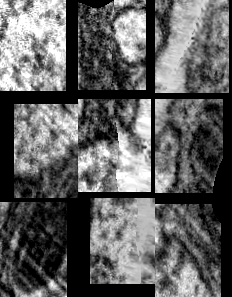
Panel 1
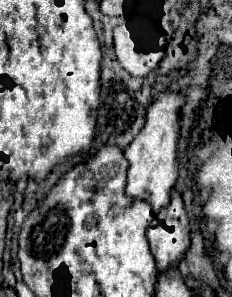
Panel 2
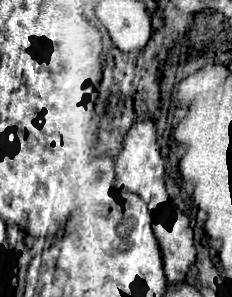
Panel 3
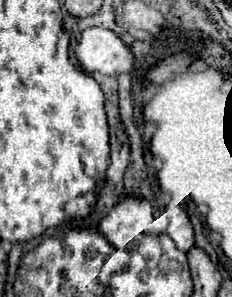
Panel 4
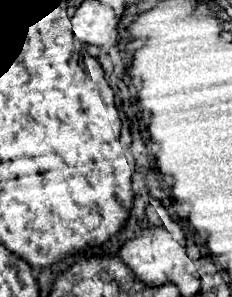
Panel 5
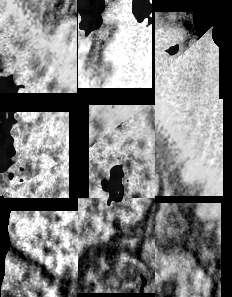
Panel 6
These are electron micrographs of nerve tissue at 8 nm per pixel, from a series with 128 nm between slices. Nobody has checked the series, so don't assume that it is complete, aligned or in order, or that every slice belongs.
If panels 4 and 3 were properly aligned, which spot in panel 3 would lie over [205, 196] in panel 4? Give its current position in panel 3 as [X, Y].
[189, 183]

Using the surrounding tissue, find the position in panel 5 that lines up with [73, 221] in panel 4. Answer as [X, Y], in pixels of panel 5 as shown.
[92, 227]

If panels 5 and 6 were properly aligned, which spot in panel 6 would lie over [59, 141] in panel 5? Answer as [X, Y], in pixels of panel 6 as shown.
[36, 154]

